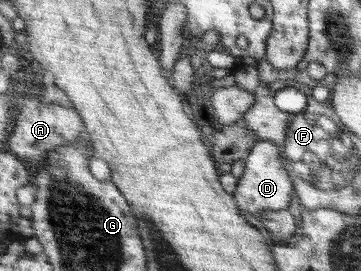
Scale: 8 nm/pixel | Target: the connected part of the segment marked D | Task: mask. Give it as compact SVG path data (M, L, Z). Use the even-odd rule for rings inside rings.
M259 140L251 148L246 157L245 169L241 179L238 180L238 188L235 190L235 201L238 201L239 209L245 209L253 216L265 210L285 209L291 201L294 185L287 175L287 164L281 163L278 145L272 141Z

